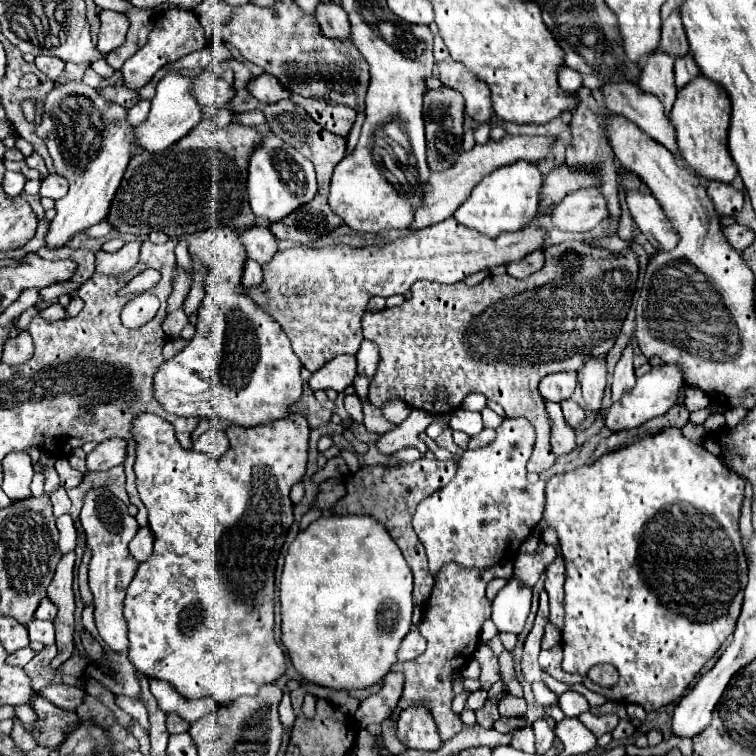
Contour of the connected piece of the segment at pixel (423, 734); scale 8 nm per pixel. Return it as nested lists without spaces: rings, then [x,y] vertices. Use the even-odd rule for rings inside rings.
[[[414,704],[400,714],[398,740],[406,748],[414,750],[434,752],[442,748],[442,738],[438,734],[438,726],[432,718],[432,712],[422,704]]]

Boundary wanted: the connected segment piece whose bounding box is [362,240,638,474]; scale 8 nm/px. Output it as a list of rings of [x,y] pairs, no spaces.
[[[568,240],[568,242],[562,242],[562,244],[556,244],[556,246],[548,246],[544,250],[546,254],[546,264],[540,272],[528,276],[526,280],[516,280],[508,274],[502,274],[502,276],[488,276],[486,280],[482,280],[478,286],[466,286],[464,282],[456,282],[456,284],[436,284],[436,282],[426,282],[426,280],[420,280],[420,282],[414,282],[410,292],[412,292],[412,298],[406,300],[402,306],[396,306],[396,308],[384,308],[384,310],[376,310],[376,312],[366,312],[364,318],[362,318],[362,328],[364,328],[364,338],[372,340],[378,344],[380,348],[380,362],[378,362],[378,370],[372,378],[372,384],[370,384],[370,392],[368,392],[368,398],[370,402],[376,406],[376,408],[382,408],[386,402],[390,400],[402,400],[406,402],[408,406],[412,408],[420,408],[432,416],[438,416],[438,414],[450,414],[454,410],[460,408],[462,400],[472,394],[472,392],[478,392],[478,394],[484,394],[488,400],[494,400],[496,404],[500,404],[506,412],[508,418],[516,418],[516,416],[524,416],[532,422],[532,426],[536,428],[536,444],[534,444],[534,452],[532,452],[532,458],[528,462],[528,472],[544,472],[548,470],[556,456],[552,454],[552,446],[550,446],[550,422],[548,422],[548,414],[546,414],[546,406],[540,398],[540,392],[538,392],[538,382],[540,378],[544,378],[546,374],[550,372],[564,372],[564,370],[570,370],[570,372],[578,372],[592,356],[606,356],[608,350],[612,348],[616,336],[620,334],[620,328],[624,324],[624,318],[628,314],[628,308],[632,304],[632,294],[636,290],[636,280],[638,280],[638,254],[632,250],[632,248],[624,248],[622,252],[610,252],[610,250],[602,250],[602,248],[594,248],[594,246],[588,246],[584,244],[582,240]]]

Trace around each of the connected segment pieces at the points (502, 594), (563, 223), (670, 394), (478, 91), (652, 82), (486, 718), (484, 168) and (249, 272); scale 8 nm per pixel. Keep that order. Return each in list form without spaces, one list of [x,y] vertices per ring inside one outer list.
[[[512,576],[492,602],[492,620],[500,632],[520,634],[530,614],[532,588]]]
[[[582,188],[568,194],[554,210],[552,222],[564,232],[588,232],[608,218],[604,196],[596,188]]]
[[[662,362],[660,366],[654,366],[650,372],[646,372],[644,376],[638,378],[638,384],[634,386],[634,390],[628,396],[622,396],[620,402],[612,404],[610,410],[606,410],[606,426],[612,432],[620,432],[620,430],[630,430],[636,428],[656,416],[666,414],[676,402],[678,402],[678,394],[684,386],[684,372],[680,368],[680,364],[666,364]]]
[[[448,58],[444,62],[438,62],[440,80],[460,92],[466,102],[466,114],[478,122],[486,122],[492,116],[492,98],[488,84],[466,70],[464,64],[458,64],[456,60]]]
[[[662,50],[652,52],[652,56],[648,56],[642,64],[642,76],[638,86],[644,92],[658,96],[668,114],[678,94],[678,88],[674,84],[674,58]]]
[[[504,688],[498,696],[488,698],[488,702],[486,702],[480,710],[476,710],[476,722],[478,722],[482,728],[492,728],[494,722],[500,718],[500,714],[496,712],[496,704],[498,704],[500,698],[504,698],[506,694],[508,694],[508,690]]]
[[[506,134],[500,142],[488,142],[484,146],[474,146],[470,152],[462,152],[460,158],[456,160],[456,164],[452,168],[448,168],[448,172],[434,172],[428,178],[428,184],[424,186],[424,198],[422,198],[422,206],[414,210],[414,220],[410,222],[408,230],[420,230],[426,226],[432,226],[436,222],[442,222],[446,218],[450,218],[456,208],[470,196],[472,188],[488,174],[492,174],[496,168],[500,166],[508,166],[516,160],[532,160],[538,162],[542,158],[548,156],[550,148],[552,148],[554,138],[548,136],[510,136]]]
[[[246,260],[246,268],[244,268],[244,276],[242,276],[242,284],[246,288],[256,288],[264,282],[264,276],[262,276],[262,268],[260,264],[256,264],[254,260]]]

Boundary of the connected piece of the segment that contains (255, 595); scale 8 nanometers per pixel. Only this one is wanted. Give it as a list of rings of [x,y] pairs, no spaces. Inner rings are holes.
[[[290,412],[284,418],[244,428],[244,426],[228,426],[226,434],[230,438],[230,448],[222,458],[210,458],[208,454],[186,450],[178,444],[174,436],[172,424],[154,414],[144,414],[134,420],[132,434],[138,442],[138,456],[134,464],[136,484],[144,506],[148,508],[148,526],[154,532],[154,552],[152,556],[138,566],[136,578],[128,586],[124,600],[124,618],[128,622],[128,658],[130,662],[148,678],[158,678],[170,682],[184,698],[204,698],[212,696],[220,706],[232,704],[238,696],[252,696],[258,692],[260,684],[270,684],[286,672],[286,656],[282,648],[274,640],[274,568],[278,554],[284,544],[284,536],[294,522],[292,518],[292,502],[288,498],[290,488],[304,478],[306,472],[306,452],[308,452],[308,436],[310,426],[304,412]]]

